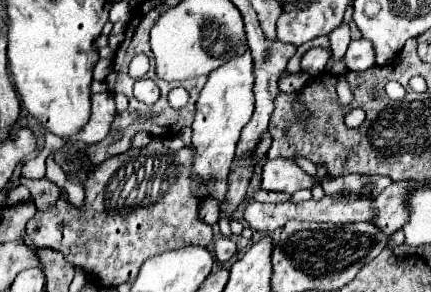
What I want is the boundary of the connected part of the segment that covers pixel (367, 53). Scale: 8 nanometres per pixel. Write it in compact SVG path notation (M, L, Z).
M359 39L359 41L351 41L353 45L348 47L347 55L345 55L345 65L349 71L363 71L367 67L375 65L375 55L373 55L373 47L367 39Z

